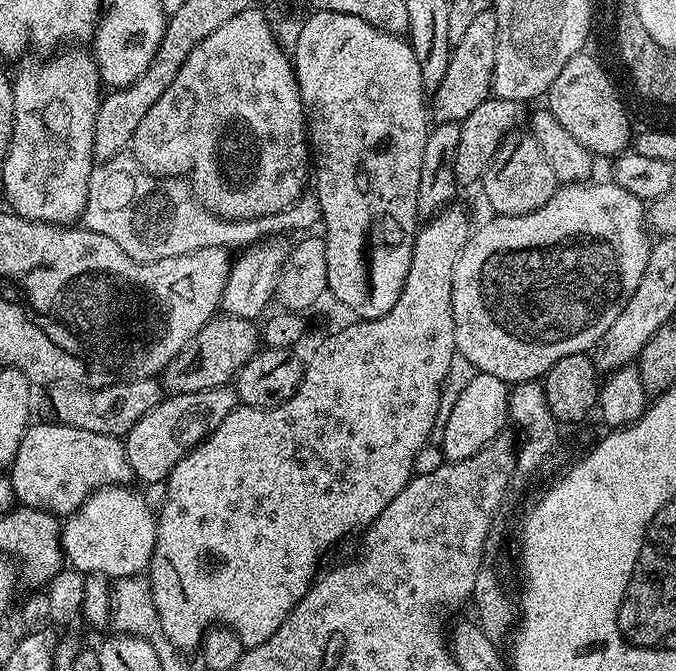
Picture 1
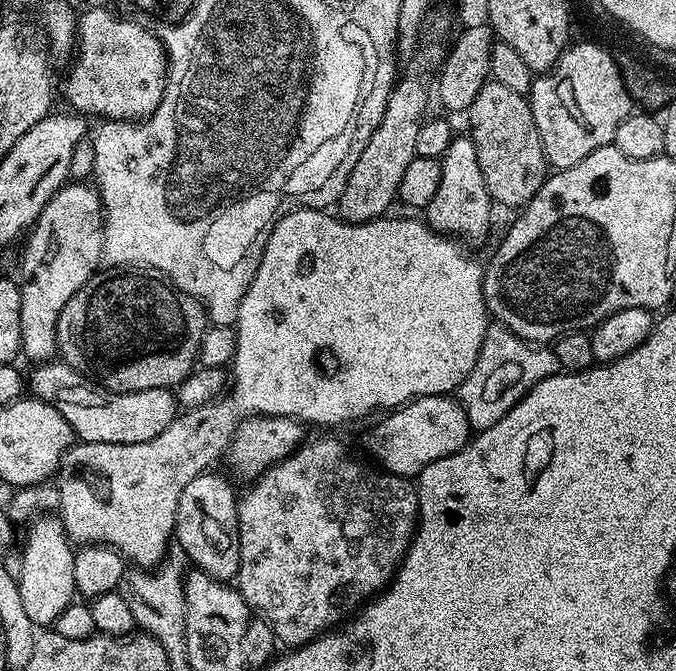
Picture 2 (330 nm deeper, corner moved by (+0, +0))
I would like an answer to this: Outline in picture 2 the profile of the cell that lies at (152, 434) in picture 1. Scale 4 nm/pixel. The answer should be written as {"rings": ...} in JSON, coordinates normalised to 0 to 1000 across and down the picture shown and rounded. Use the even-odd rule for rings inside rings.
{"rings":[[[59,539],[52,544],[44,560],[44,584],[52,595],[68,599],[104,629],[108,645],[123,660],[157,659],[158,662],[197,662],[198,659],[222,659],[240,647],[251,635],[251,629],[263,618],[263,604],[256,580],[229,578],[228,581],[210,581],[209,584],[166,584],[152,578],[146,569],[132,566],[118,554],[109,553],[104,544],[93,539]]]}

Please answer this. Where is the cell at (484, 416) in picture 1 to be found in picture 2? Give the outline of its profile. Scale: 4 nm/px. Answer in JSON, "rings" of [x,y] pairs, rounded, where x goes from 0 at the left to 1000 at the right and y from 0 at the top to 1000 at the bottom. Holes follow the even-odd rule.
{"rings":[[[667,589],[621,590],[562,623],[544,650],[544,674],[567,702],[584,709],[620,711],[632,692],[683,671],[695,654],[686,607]]]}

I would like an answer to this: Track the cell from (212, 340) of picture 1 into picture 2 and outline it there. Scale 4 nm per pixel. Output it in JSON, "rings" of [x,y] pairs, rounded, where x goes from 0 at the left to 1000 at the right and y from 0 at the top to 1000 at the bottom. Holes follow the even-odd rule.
{"rings":[[[160,396],[138,408],[92,456],[83,487],[87,535],[166,584],[259,580],[291,547],[296,511],[311,487],[303,455],[246,420],[228,399]]]}

